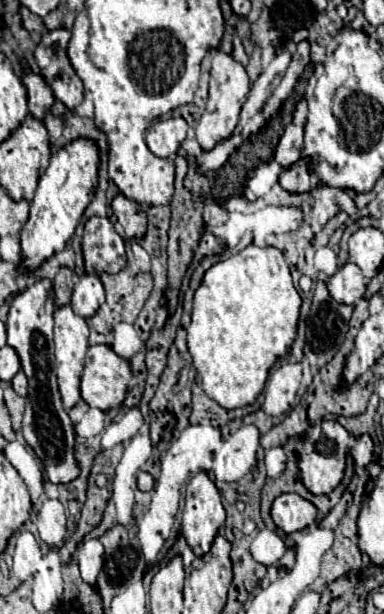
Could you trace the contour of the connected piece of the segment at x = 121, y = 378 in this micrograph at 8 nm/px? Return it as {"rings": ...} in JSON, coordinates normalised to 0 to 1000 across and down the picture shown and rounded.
{"rings":[[[232,564],[221,603],[211,612],[211,648],[232,661],[273,671],[320,658],[336,622],[336,586],[305,580],[289,564]]]}

